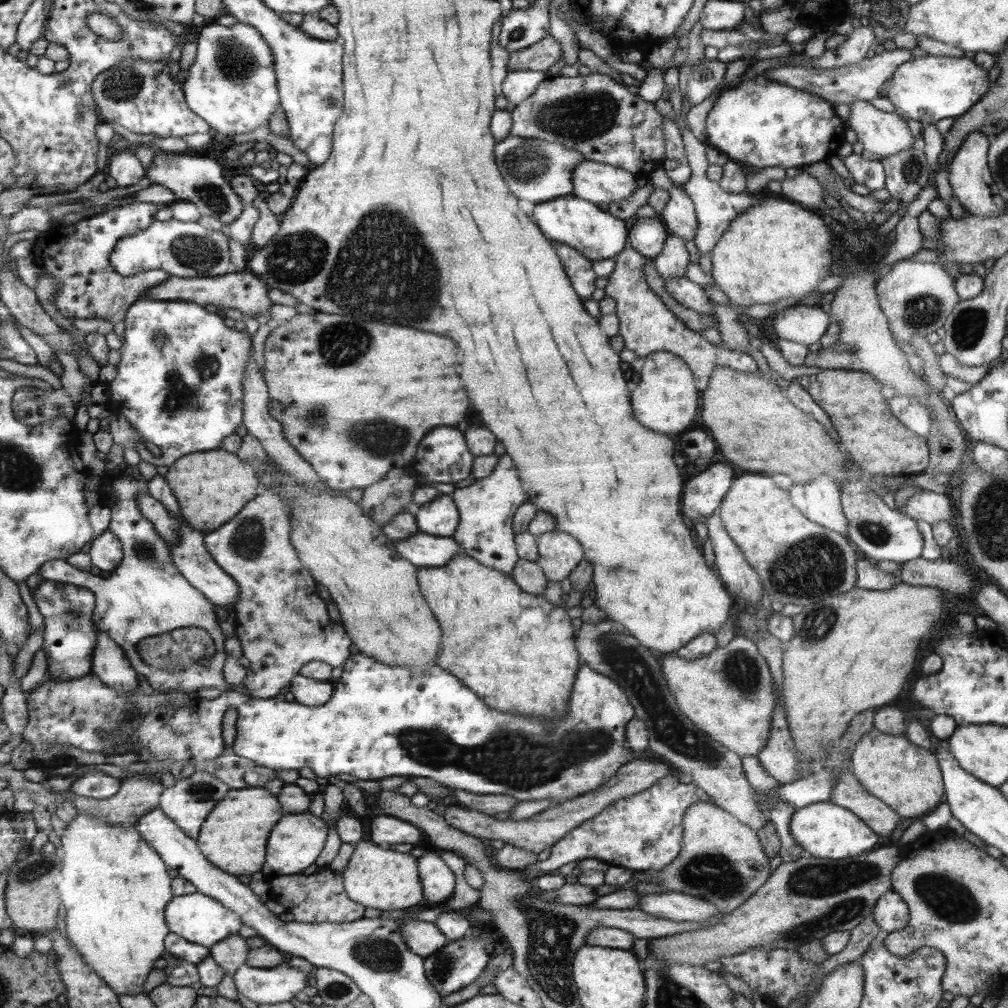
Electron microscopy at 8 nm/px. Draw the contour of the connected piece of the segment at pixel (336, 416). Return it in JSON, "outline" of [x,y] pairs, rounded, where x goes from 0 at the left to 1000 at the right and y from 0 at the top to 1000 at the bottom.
{"outline":[[[316,309],[313,310],[311,313],[299,312],[290,317],[282,318],[279,322],[270,324],[263,338],[262,376],[267,383],[267,409],[272,415],[279,418],[282,423],[283,434],[287,439],[311,461],[326,484],[335,485],[339,488],[344,488],[348,484],[362,485],[381,475],[383,470],[390,465],[407,462],[417,437],[423,433],[423,429],[427,429],[429,423],[452,423],[460,415],[460,411],[466,403],[466,397],[462,393],[460,381],[458,381],[456,371],[454,371],[454,351],[452,349],[454,349],[454,343],[450,337],[446,337],[442,333],[429,331],[429,329],[417,329],[417,327],[407,325],[407,323],[389,323],[389,321],[377,321],[377,319],[367,321],[367,319],[353,317],[348,313],[335,313],[334,312],[323,312]]]}

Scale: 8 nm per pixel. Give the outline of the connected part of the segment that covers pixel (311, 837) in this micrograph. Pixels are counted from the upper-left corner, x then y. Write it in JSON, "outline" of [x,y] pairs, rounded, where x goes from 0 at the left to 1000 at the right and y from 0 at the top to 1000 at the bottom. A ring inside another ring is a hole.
{"outline":[[[281,808],[267,829],[266,847],[259,866],[266,873],[276,869],[300,867],[300,863],[312,857],[312,853],[317,849],[323,835],[323,823],[323,814],[319,811],[310,808]]]}

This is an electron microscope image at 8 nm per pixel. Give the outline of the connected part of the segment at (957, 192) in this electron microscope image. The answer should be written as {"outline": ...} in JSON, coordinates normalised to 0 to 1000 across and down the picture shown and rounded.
{"outline":[[[962,132],[941,162],[940,179],[944,184],[945,193],[950,196],[957,209],[968,214],[990,214],[998,209],[999,198],[992,194],[980,163],[980,147],[983,141],[984,137],[976,132]]]}

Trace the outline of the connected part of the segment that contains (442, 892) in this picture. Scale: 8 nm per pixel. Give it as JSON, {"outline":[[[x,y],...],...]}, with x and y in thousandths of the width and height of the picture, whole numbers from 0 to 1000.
{"outline":[[[424,840],[419,849],[414,851],[419,877],[425,899],[438,897],[447,888],[451,880],[450,866],[437,851],[436,844]]]}

